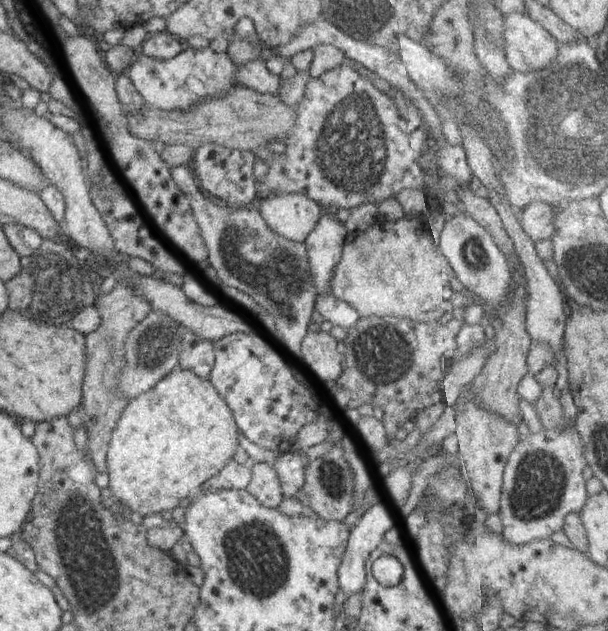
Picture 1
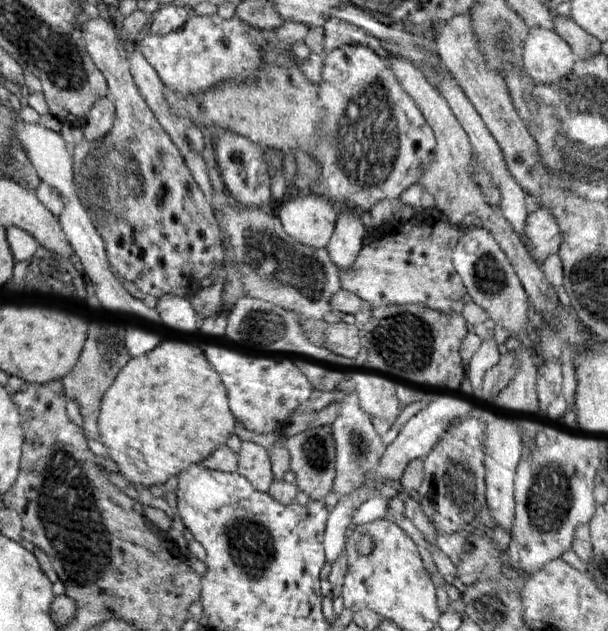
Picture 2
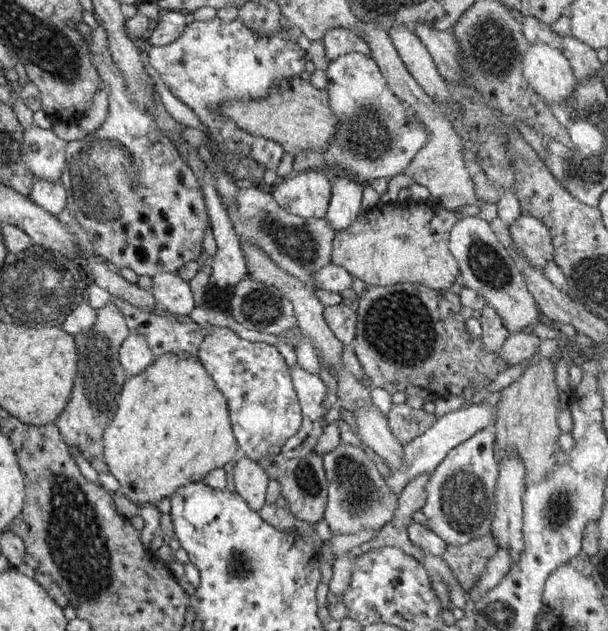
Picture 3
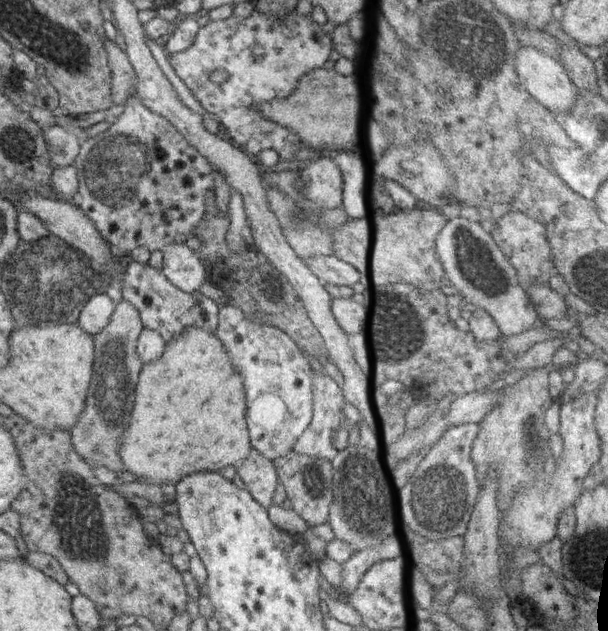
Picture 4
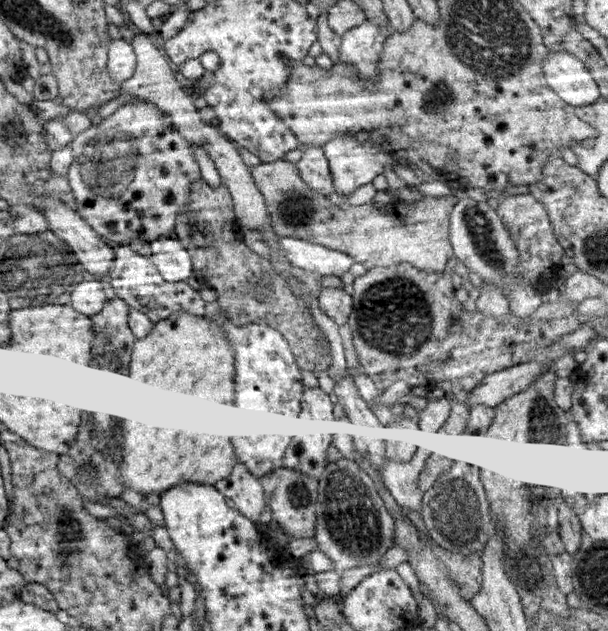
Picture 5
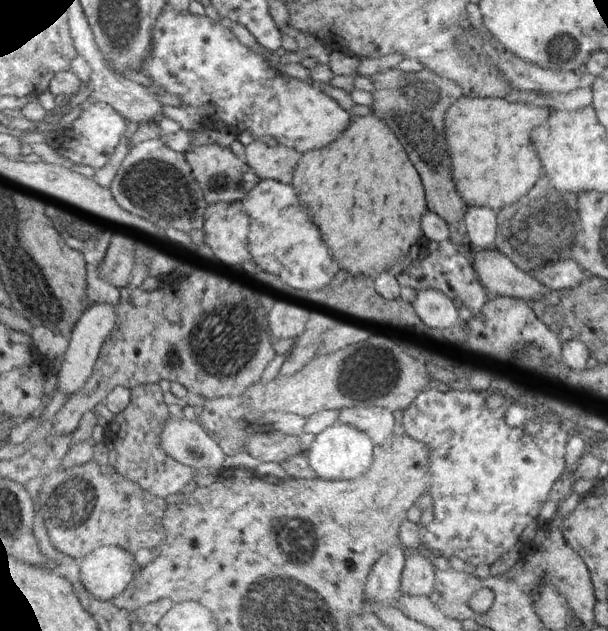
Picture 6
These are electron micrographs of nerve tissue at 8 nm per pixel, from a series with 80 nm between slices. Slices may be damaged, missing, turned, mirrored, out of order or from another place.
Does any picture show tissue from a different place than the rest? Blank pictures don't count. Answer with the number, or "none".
none

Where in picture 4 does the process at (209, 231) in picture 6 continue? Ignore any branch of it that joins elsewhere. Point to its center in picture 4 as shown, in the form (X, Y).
(329, 402)

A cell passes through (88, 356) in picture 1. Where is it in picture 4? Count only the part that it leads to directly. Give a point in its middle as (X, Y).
(96, 434)

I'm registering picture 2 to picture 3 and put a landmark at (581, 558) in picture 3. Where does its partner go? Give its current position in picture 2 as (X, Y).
(569, 556)

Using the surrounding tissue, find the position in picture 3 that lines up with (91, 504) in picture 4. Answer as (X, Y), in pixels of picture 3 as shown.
(87, 516)

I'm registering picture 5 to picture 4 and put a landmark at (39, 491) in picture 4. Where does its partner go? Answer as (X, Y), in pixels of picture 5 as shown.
(30, 515)

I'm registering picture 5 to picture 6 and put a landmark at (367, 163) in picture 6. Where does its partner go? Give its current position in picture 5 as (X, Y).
(165, 440)

